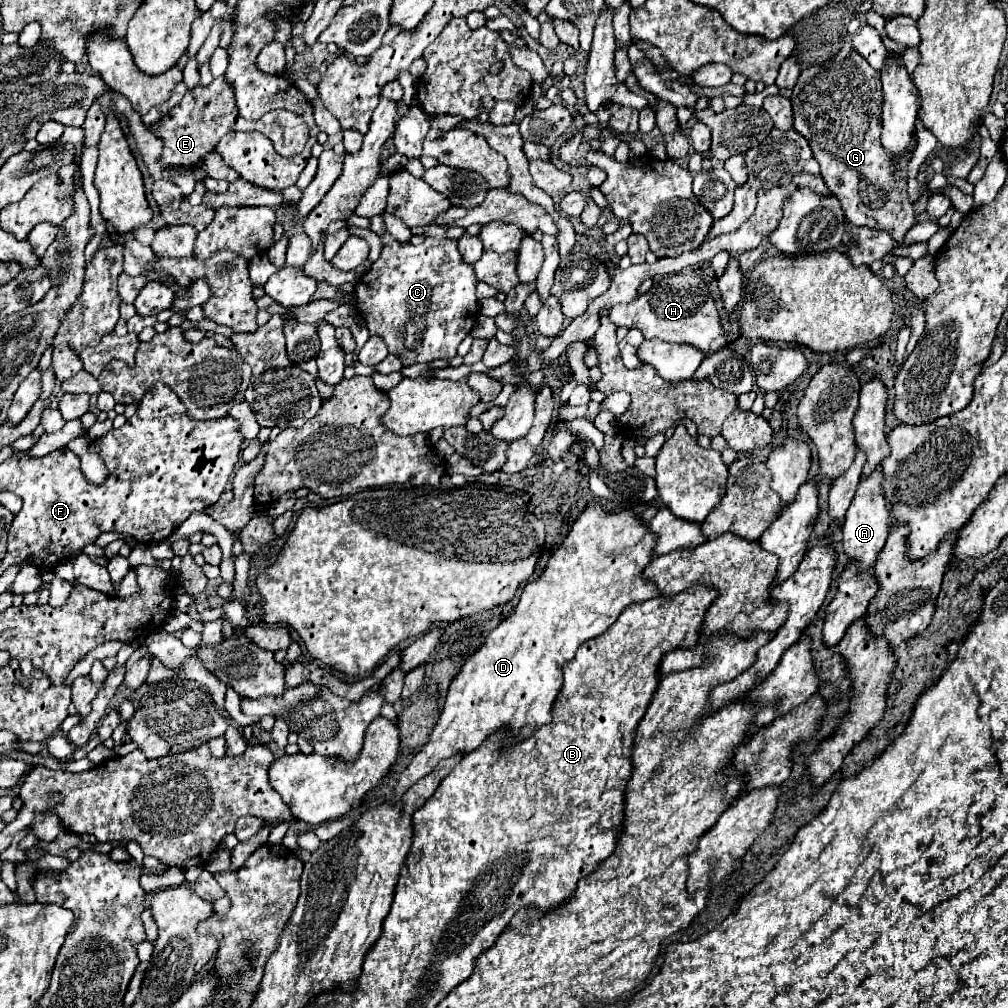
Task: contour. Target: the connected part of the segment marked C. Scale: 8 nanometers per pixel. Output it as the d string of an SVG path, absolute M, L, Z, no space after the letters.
M393 235L383 237L383 253L355 285L355 305L369 335L385 339L405 367L453 359L459 343L473 329L479 315L473 265L463 263L457 241L427 237L421 245L399 243Z

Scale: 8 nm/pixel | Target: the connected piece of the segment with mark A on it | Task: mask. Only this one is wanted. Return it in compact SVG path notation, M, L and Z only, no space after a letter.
M879 465L871 477L863 477L857 493L853 497L853 503L845 515L845 523L843 523L843 547L845 553L855 561L855 565L861 571L867 571L867 567L871 567L879 555L879 551L885 547L885 539L893 527L891 521L891 513L889 513L889 501L883 495L883 467Z

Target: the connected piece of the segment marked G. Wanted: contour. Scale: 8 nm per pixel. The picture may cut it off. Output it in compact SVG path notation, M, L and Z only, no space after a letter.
M849 43L823 65L813 65L801 71L795 87L793 87L793 113L795 113L795 131L803 135L813 151L813 157L821 165L821 177L833 195L839 195L845 219L851 225L865 225L871 229L887 231L893 239L903 239L907 231L915 225L915 209L907 197L907 163L913 157L915 147L911 147L911 155L903 159L903 167L899 167L899 175L891 171L891 159L881 145L881 79L879 73L857 53Z

